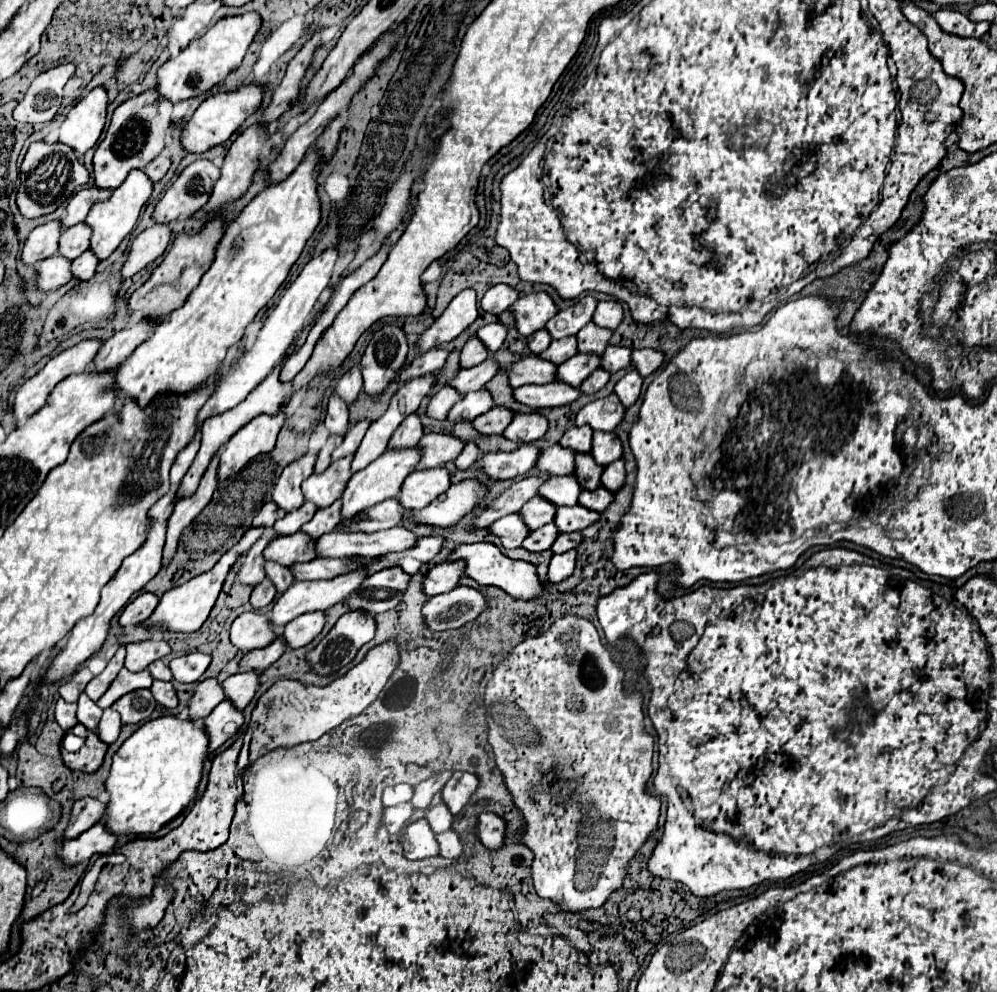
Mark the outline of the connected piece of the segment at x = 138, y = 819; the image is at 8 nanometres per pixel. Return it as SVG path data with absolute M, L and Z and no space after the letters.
M159 717L153 721L147 721L141 725L113 755L109 777L105 779L105 791L109 793L107 809L101 817L101 823L105 829L113 835L153 835L157 831L155 821L159 821L159 827L169 823L173 817L177 817L181 811L171 809L185 809L189 803L195 801L197 785L201 781L201 769L203 761L207 759L207 735L199 723L193 723L189 719L179 721L177 717Z

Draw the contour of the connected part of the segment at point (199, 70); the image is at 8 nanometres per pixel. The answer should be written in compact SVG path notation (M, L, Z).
M245 13L239 17L225 17L217 21L203 37L191 41L175 59L169 59L163 67L159 67L155 89L159 91L161 97L167 97L167 101L171 103L207 93L211 87L223 81L235 67L239 67L257 31L259 31L257 13Z

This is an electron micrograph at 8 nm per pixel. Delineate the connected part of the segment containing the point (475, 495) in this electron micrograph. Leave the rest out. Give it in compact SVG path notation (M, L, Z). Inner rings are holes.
M467 479L457 485L451 485L441 497L437 497L431 505L411 515L413 523L451 527L461 521L463 515L475 509L477 501L485 497L485 487L477 479Z

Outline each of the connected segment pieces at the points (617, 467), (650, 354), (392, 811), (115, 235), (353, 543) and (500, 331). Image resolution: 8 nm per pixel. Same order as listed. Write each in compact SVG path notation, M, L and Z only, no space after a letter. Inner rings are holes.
M623 459L619 461L613 461L611 465L607 465L603 469L603 477L601 477L601 487L609 489L611 493L615 493L625 481L625 463Z
M637 349L631 353L631 367L641 373L641 377L657 371L665 361L665 355L655 349Z
M399 803L399 805L393 805L393 807L385 807L383 809L383 825L387 827L389 833L401 835L399 831L405 829L405 825L409 823L413 811L415 809L409 803Z
M135 169L135 171L129 173L129 177L123 181L123 185L113 191L113 195L107 201L97 203L97 205L91 207L85 223L91 227L91 245L89 245L89 249L99 257L99 261L107 259L117 249L117 245L125 239L125 235L131 233L131 229L135 227L137 217L141 213L141 207L149 199L151 191L153 191L153 183L149 181L149 177L141 169Z
M393 527L375 533L325 533L317 539L319 557L379 557L391 551L403 551L415 545L417 537L405 527Z
M491 323L491 325L481 327L475 335L479 337L479 341L483 341L483 345L489 349L489 353L495 353L507 337L507 329L501 323Z

